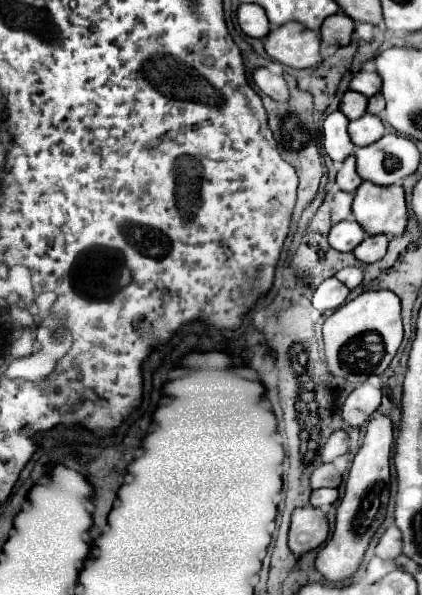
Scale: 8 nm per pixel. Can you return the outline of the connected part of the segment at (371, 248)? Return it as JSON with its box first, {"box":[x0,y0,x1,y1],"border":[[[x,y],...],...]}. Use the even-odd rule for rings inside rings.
{"box":[353,235,389,263],"border":[[[369,235],[367,239],[363,239],[359,247],[355,247],[353,253],[361,263],[373,263],[385,255],[387,243],[389,243],[387,235]]]}

